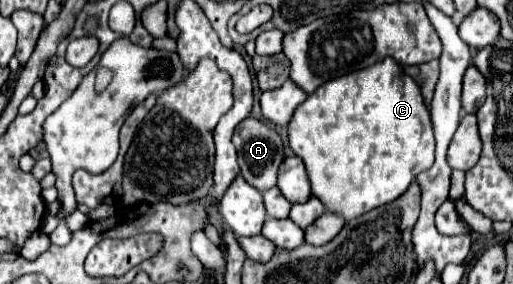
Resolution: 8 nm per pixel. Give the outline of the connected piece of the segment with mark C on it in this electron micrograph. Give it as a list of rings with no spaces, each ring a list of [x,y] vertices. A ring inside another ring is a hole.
[[[384,59],[372,67],[336,77],[320,85],[298,105],[288,123],[288,143],[304,161],[312,185],[312,195],[324,203],[324,209],[340,217],[354,219],[374,207],[396,201],[414,181],[414,177],[434,163],[434,133],[430,111],[424,105],[418,85],[394,59]]]

